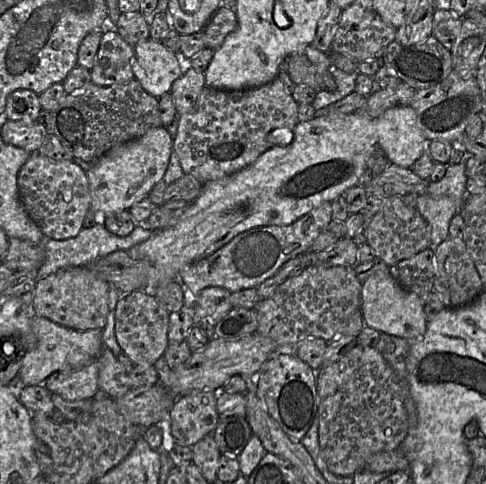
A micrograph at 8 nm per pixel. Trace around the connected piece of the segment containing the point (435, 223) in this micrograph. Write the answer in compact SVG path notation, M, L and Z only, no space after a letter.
M466 162L447 166L442 180L429 181L426 192L419 195L416 206L430 226L430 248L434 251L449 238L450 222L460 213L467 198Z

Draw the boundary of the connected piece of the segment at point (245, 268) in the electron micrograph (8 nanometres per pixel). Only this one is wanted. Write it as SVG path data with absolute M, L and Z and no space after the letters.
M326 202L290 225L262 226L236 235L210 256L181 268L178 279L186 288L185 301L195 303L197 296L207 287L225 288L231 293L257 288L274 276L287 261L310 251L313 242L331 221L332 202Z

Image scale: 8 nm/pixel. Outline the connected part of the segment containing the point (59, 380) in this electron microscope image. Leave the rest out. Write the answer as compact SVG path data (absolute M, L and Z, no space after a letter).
M96 360L74 371L57 371L48 376L43 385L66 400L76 401L100 395Z

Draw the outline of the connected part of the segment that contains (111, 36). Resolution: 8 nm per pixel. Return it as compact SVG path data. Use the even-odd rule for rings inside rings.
M104 28L100 45L90 70L92 83L110 86L134 79L132 58L134 47L114 29Z

